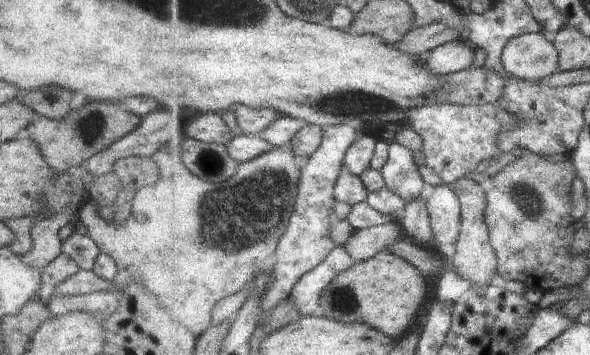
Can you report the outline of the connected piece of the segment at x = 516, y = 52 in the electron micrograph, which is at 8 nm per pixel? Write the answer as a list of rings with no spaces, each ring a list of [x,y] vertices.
[[[544,32],[526,33],[512,39],[503,52],[503,65],[512,76],[527,83],[539,84],[542,79],[551,77],[561,70],[561,52],[552,38]]]

